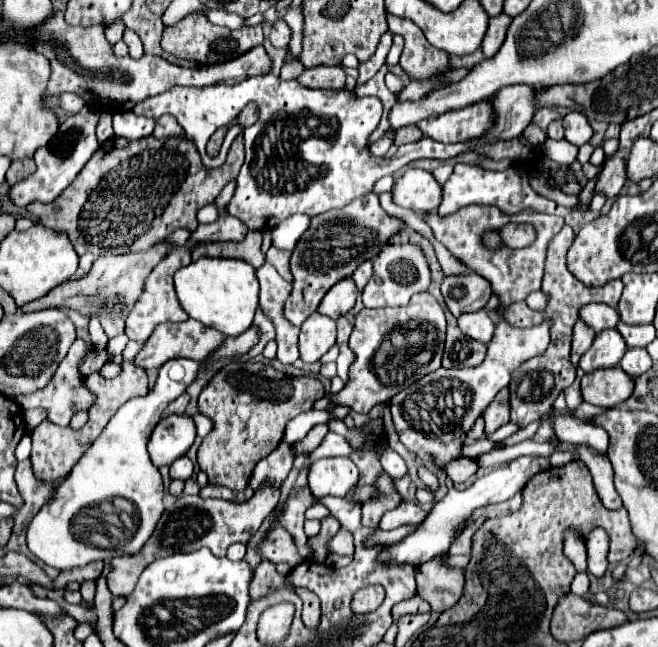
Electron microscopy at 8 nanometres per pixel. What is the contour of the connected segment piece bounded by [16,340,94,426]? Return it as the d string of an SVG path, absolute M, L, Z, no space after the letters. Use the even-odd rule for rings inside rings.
M76 340L76 342L70 346L66 358L60 362L60 366L58 366L58 370L54 372L52 380L50 380L42 390L36 390L36 392L32 392L32 394L22 394L22 396L18 396L16 402L18 402L24 410L26 410L26 408L44 408L44 410L48 412L48 420L50 420L50 422L54 422L54 424L58 424L58 426L66 426L66 424L70 422L70 416L72 416L74 408L88 410L88 406L94 402L92 394L88 394L88 390L84 390L82 378L78 376L78 364L80 364L80 360L88 354L88 350L90 350L90 348L88 348L88 344L86 344L84 340Z

